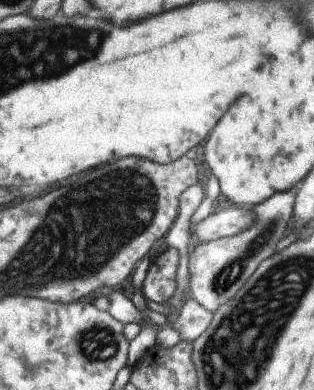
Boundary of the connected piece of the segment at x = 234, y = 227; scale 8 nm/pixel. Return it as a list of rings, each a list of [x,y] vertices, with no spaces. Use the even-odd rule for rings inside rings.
[[[249,206],[227,208],[209,213],[199,222],[188,226],[188,234],[192,244],[205,243],[227,236],[235,236],[255,224],[255,216]]]

